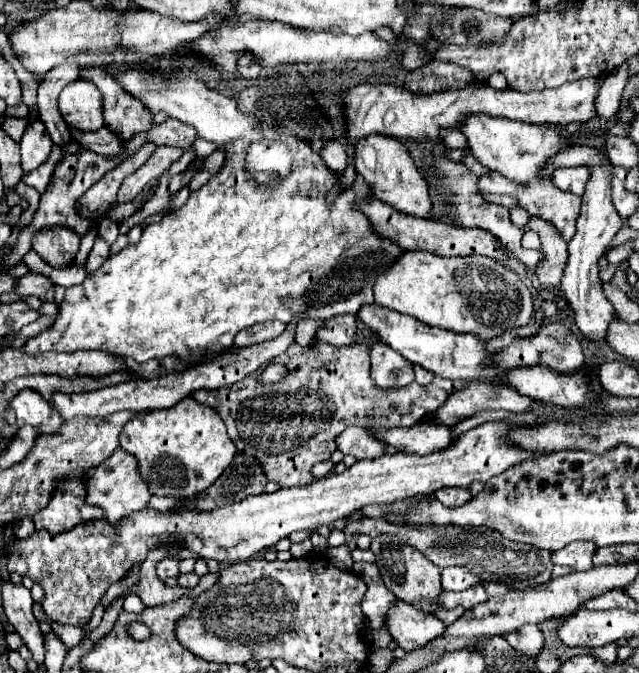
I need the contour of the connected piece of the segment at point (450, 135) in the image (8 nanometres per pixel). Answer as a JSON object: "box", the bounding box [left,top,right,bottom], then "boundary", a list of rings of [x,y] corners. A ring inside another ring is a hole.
{"box":[442,130,468,148],"boundary":[[[442,130],[442,136],[450,148],[468,148],[468,140],[460,130]]]}

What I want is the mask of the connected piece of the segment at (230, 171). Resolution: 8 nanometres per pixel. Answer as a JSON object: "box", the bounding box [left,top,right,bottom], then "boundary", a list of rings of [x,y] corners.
{"box":[24,68,402,362],"boundary":[[[136,68],[136,70],[128,70],[128,72],[122,72],[122,74],[116,74],[114,78],[116,78],[116,82],[124,90],[128,90],[138,100],[142,100],[152,112],[166,112],[168,116],[174,116],[180,122],[194,126],[198,130],[200,138],[214,142],[218,148],[224,148],[226,162],[224,162],[222,170],[216,176],[212,176],[200,190],[190,194],[188,202],[182,208],[176,208],[174,212],[164,216],[160,222],[146,226],[138,244],[126,246],[122,252],[110,256],[94,274],[86,276],[86,280],[80,286],[66,288],[66,296],[64,296],[64,300],[60,304],[58,322],[54,322],[48,330],[40,332],[38,336],[28,338],[28,342],[24,344],[26,354],[38,354],[38,352],[48,352],[48,350],[54,350],[54,352],[104,350],[104,352],[110,352],[110,354],[116,354],[116,356],[136,358],[136,362],[146,362],[150,358],[162,358],[162,356],[172,356],[172,354],[180,356],[184,360],[200,360],[208,352],[216,352],[216,350],[232,346],[236,332],[240,332],[242,328],[250,328],[250,326],[254,326],[258,322],[280,320],[280,322],[288,324],[288,322],[296,320],[296,318],[326,320],[326,318],[330,318],[334,314],[356,314],[362,304],[372,302],[372,288],[374,288],[374,282],[376,282],[378,274],[382,274],[388,266],[392,266],[402,256],[402,248],[398,248],[398,242],[386,240],[386,238],[378,236],[374,232],[370,220],[356,208],[356,202],[370,200],[370,196],[372,196],[370,194],[370,186],[366,186],[364,178],[356,176],[352,186],[346,186],[344,190],[340,190],[338,198],[332,204],[328,204],[326,198],[328,198],[328,194],[336,186],[342,186],[342,176],[334,174],[334,170],[330,170],[322,162],[320,154],[312,150],[312,144],[308,140],[304,140],[304,138],[300,138],[298,134],[292,134],[292,132],[286,134],[282,128],[268,126],[264,120],[256,118],[254,114],[242,112],[236,106],[234,98],[224,96],[224,94],[208,88],[204,82],[200,82],[196,78],[194,72],[182,70],[182,72],[174,72],[174,74],[164,76],[164,74],[158,74],[158,72],[148,72],[148,70],[138,70]]]}

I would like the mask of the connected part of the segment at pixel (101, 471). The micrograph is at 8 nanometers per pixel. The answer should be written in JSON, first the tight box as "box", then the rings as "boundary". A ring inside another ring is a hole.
{"box":[86,448,152,524],"boundary":[[[122,448],[114,450],[114,454],[106,462],[102,462],[102,466],[98,466],[88,480],[86,502],[102,508],[106,512],[106,520],[114,524],[118,524],[122,518],[126,518],[132,512],[148,508],[150,498],[152,494],[148,490],[148,482],[142,478],[138,470],[138,460],[132,454],[124,452]]]}

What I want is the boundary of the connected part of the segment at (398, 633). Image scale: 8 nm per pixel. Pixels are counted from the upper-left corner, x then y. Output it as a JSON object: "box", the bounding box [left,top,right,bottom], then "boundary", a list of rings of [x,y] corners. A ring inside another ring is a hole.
{"box":[384,600,446,652],"boundary":[[[396,600],[384,614],[384,628],[406,652],[428,644],[446,630],[444,622],[440,622],[434,614],[400,600]]]}

